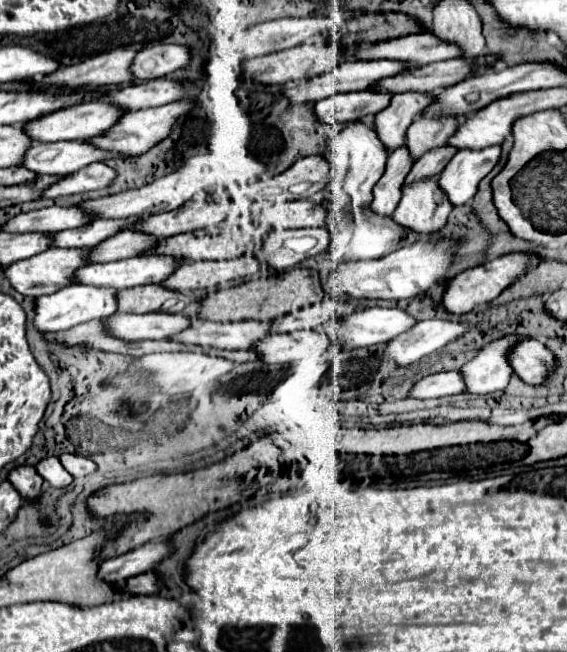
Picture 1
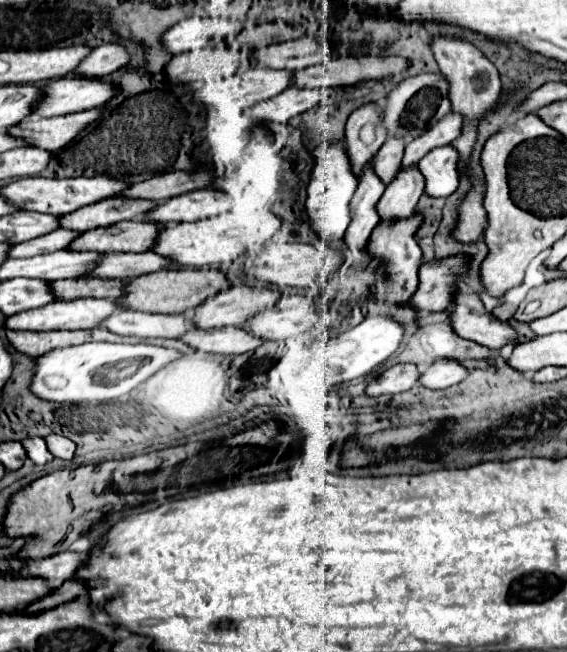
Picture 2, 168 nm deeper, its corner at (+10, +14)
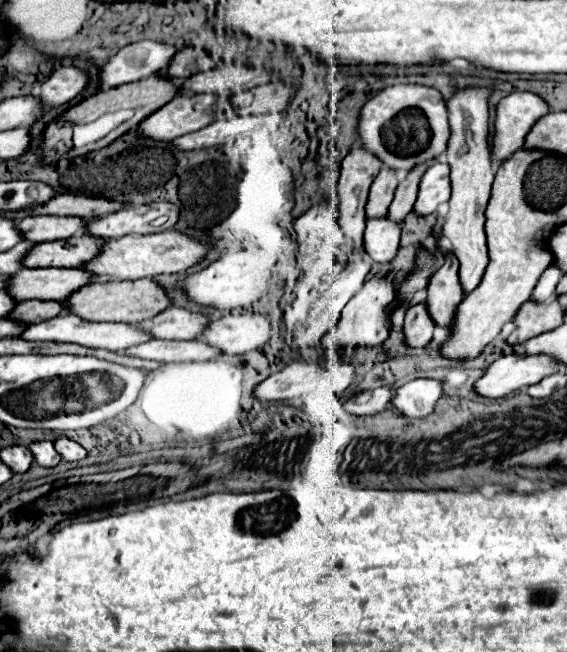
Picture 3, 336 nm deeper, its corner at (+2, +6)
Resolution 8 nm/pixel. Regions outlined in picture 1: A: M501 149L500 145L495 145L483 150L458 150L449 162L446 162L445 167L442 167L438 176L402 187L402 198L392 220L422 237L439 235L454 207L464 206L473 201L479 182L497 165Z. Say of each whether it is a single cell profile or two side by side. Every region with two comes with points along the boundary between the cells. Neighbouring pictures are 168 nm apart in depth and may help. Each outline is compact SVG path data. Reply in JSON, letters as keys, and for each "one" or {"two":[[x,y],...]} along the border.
{"A":{"two":[[436,177],[436,183],[453,207]]}}

